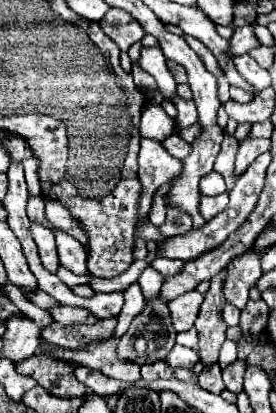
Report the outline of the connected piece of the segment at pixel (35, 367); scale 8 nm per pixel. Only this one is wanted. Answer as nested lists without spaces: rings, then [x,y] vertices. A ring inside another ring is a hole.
[[[34,355],[30,359],[24,359],[16,365],[16,371],[20,375],[28,375],[36,379],[40,387],[44,387],[50,395],[56,397],[84,397],[86,387],[74,377],[74,367],[66,361],[56,361],[52,357]]]

